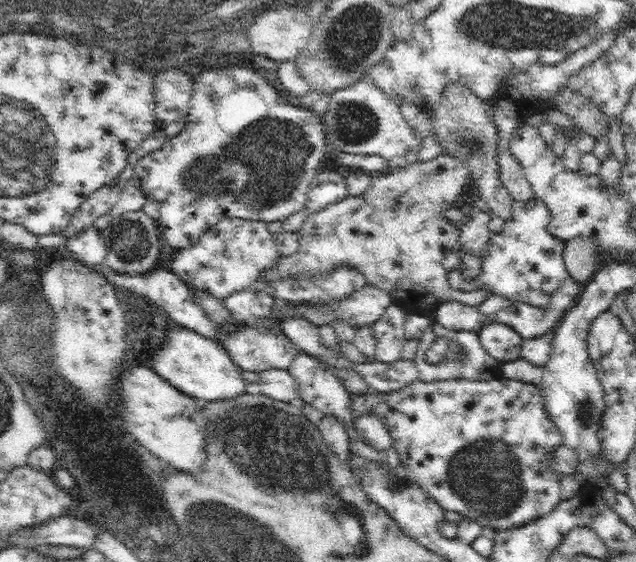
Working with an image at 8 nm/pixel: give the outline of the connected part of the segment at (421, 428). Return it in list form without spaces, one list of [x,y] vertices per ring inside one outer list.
[[[503,377],[500,379],[446,379],[423,381],[418,378],[400,390],[389,393],[382,393],[370,390],[366,394],[354,395],[352,400],[352,411],[354,415],[380,415],[384,423],[388,425],[388,431],[392,435],[392,447],[394,447],[405,468],[410,470],[419,484],[428,492],[431,498],[434,498],[444,510],[456,511],[465,517],[472,518],[478,522],[485,532],[495,532],[497,530],[506,530],[537,520],[550,514],[552,510],[561,502],[561,476],[552,467],[552,452],[562,444],[562,433],[552,421],[550,415],[546,412],[546,397],[542,394],[539,385],[531,382],[522,382],[521,380],[510,380]]]

